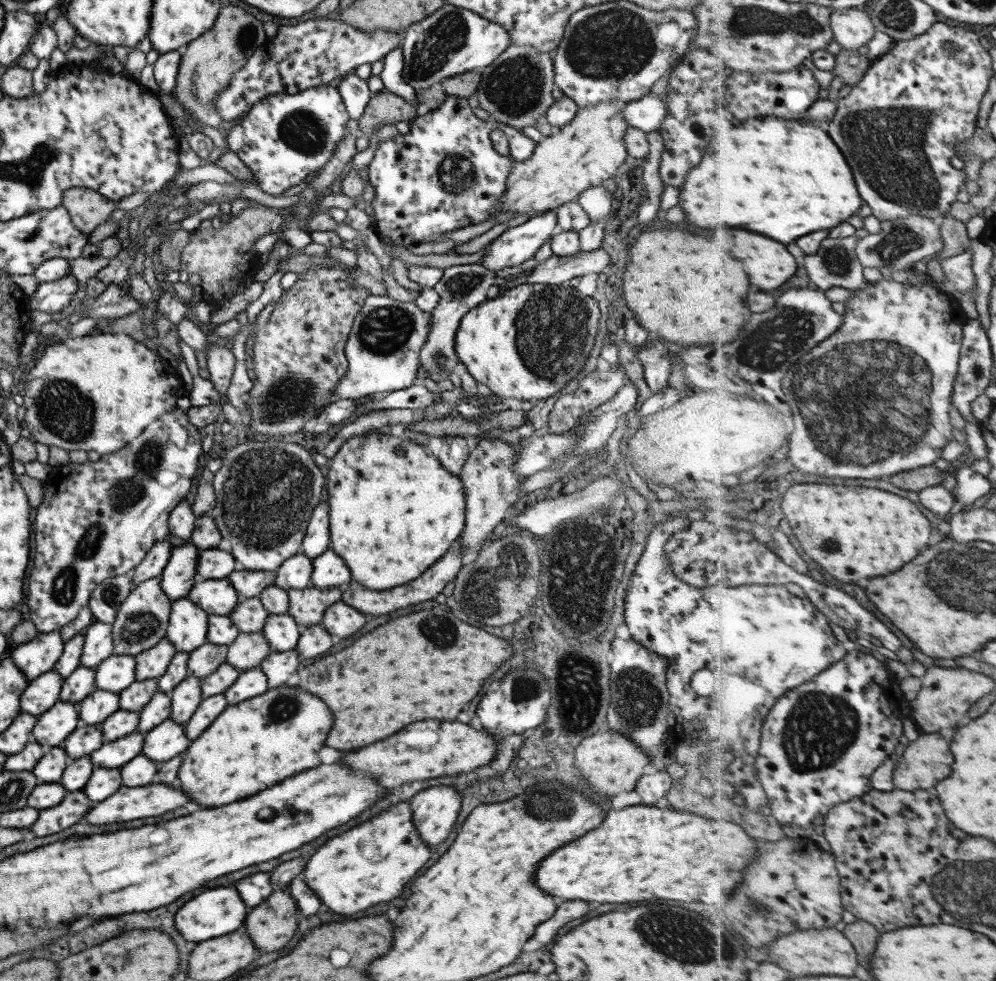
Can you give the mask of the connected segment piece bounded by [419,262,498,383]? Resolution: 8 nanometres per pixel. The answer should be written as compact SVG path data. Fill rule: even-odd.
M481 262L446 267L443 269L440 281L432 287L439 299L429 312L431 323L429 323L429 333L419 351L419 366L421 370L425 370L425 376L435 383L439 380L449 380L449 374L459 364L454 351L454 336L461 317L476 304L483 302L498 282L496 276L486 269L481 266Z

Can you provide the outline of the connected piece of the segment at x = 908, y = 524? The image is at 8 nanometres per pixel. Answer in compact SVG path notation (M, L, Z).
M799 484L785 493L782 509L794 535L801 540L807 554L811 554L813 560L817 560L827 572L831 572L841 582L857 582L861 578L887 576L891 572L897 572L907 562L917 558L923 550L927 550L931 540L931 522L915 502L877 488Z

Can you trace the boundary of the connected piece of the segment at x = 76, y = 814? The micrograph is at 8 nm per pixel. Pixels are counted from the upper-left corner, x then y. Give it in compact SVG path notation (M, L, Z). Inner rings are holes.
M82 791L67 792L57 806L47 808L45 812L39 810L37 820L31 824L31 832L37 838L61 832L71 824L79 822L87 812L87 808L89 808L89 800Z

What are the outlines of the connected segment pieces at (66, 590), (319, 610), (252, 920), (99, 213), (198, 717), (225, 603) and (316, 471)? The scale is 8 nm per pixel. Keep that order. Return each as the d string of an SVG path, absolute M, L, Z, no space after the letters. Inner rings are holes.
M175 406L168 413L157 418L155 422L151 422L143 432L139 433L129 444L123 446L115 452L100 455L97 461L85 461L80 463L67 463L66 465L53 465L45 478L42 479L43 495L41 503L33 508L33 542L35 542L35 552L33 552L33 566L27 576L27 590L23 595L23 603L27 606L28 615L25 620L31 622L38 633L58 632L64 625L72 622L76 618L79 608L88 603L91 592L99 582L111 576L119 576L119 574L130 574L141 559L145 556L147 550L155 544L155 542L163 542L170 536L168 534L168 516L170 510L184 500L185 494L191 488L191 480L197 474L197 464L199 464L199 456L201 456L201 443L199 439L198 428L188 422L187 413Z
M309 584L301 590L289 588L289 590L285 590L289 604L286 614L300 630L320 624L327 606L340 600L342 589L343 587L317 590L313 584Z
M272 891L267 900L245 916L245 932L259 952L283 948L296 936L298 910L287 891Z
M69 188L61 194L62 208L67 210L71 223L84 233L104 224L116 210L117 203L87 188Z
M215 694L201 700L188 721L183 724L185 738L197 738L227 706L223 694Z
M225 578L196 581L185 597L205 614L215 616L228 616L239 600L237 592Z
M255 432L248 441L238 444L226 452L224 458L220 460L221 467L214 472L211 484L215 494L215 504L211 510L204 512L205 516L209 516L213 520L215 528L217 528L220 534L220 538L223 538L223 540L229 544L229 553L233 555L238 567L249 572L255 572L255 570L275 572L276 568L283 562L283 560L287 560L290 556L293 556L293 554L299 553L301 540L310 514L317 502L324 498L324 472L321 467L315 465L313 459L309 456L309 452L296 443L285 442L281 436L280 439L282 441L276 441L276 446L260 448L259 443L267 441L268 438L270 437L266 434Z

